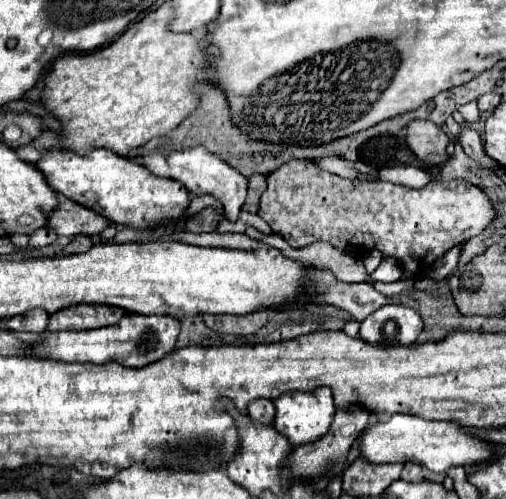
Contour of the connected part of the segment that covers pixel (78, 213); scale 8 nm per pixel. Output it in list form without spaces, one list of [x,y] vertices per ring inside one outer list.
[[[62,199],[58,209],[50,215],[48,225],[58,235],[66,235],[66,237],[88,235],[88,237],[92,237],[92,235],[100,235],[112,223],[106,217],[94,213],[92,209],[82,207],[80,203]]]

